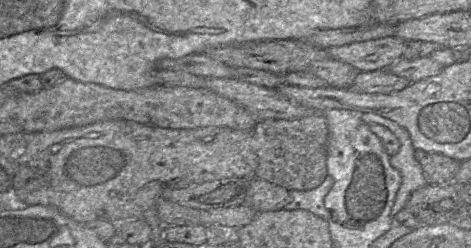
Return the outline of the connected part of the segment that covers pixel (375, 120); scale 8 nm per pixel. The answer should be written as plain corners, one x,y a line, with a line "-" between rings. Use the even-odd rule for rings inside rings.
362,113
361,119
367,125
379,124
388,128
400,141
398,152
390,157
390,164
399,171
402,177
401,185
396,194
391,215
405,207
410,194
426,185
422,167
414,157
415,148
412,145
408,131
396,122
379,114

